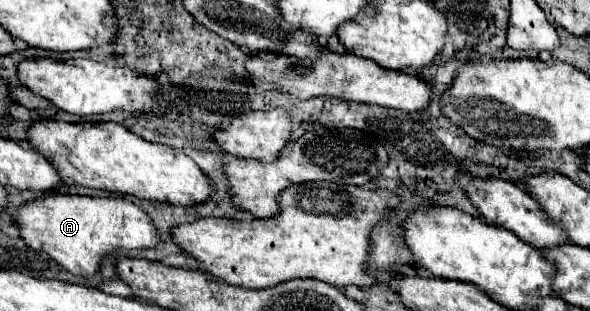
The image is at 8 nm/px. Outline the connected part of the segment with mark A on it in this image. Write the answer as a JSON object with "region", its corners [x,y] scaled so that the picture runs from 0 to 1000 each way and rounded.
{"region":[[[80,627],[39,659],[29,717],[42,781],[86,820],[127,891],[154,897],[185,814],[205,801],[253,801],[269,788],[273,762],[256,698],[212,633],[141,633],[141,627]]]}

